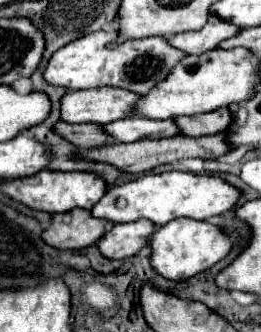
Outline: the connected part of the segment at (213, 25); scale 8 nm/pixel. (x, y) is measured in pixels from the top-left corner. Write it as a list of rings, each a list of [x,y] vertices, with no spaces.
[[[210,17],[210,21],[200,31],[186,31],[170,37],[168,41],[186,51],[188,55],[200,55],[210,49],[216,49],[222,41],[238,35],[238,27],[230,27],[230,23],[222,23],[222,19]]]

